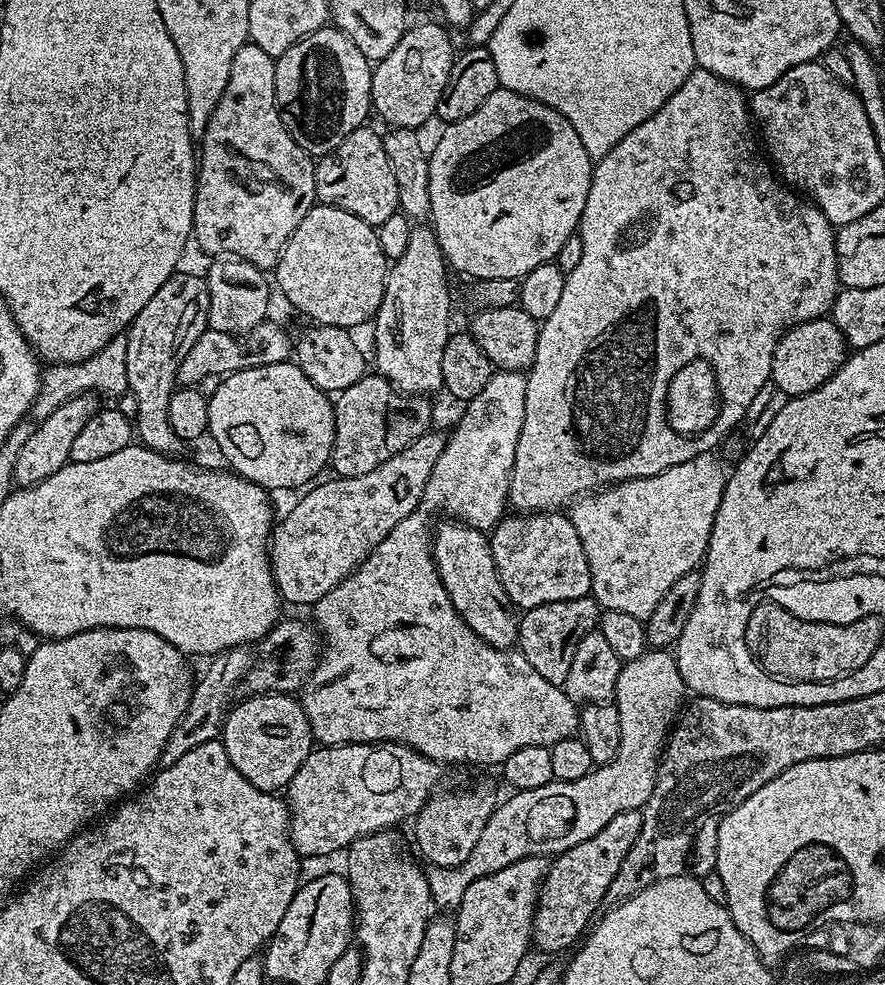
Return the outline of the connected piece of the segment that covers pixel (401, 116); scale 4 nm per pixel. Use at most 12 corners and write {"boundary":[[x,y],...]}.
{"boundary":[[413,23],[373,67],[392,128],[436,115],[454,51],[443,23]]}

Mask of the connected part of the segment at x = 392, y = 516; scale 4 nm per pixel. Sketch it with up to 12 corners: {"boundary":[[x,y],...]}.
{"boundary":[[443,435],[303,493],[272,529],[287,603],[315,606],[420,504]]}

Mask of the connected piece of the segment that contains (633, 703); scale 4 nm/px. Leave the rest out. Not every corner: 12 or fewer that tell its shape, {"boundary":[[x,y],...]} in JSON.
{"boundary":[[671,651],[623,661],[608,764],[501,801],[433,907],[524,857],[560,855],[643,809],[685,700]]}

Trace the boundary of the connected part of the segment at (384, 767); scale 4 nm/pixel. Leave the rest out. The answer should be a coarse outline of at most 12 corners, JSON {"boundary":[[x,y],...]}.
{"boundary":[[404,744],[313,747],[288,784],[301,858],[411,821],[435,760]]}

